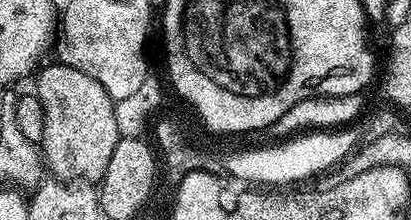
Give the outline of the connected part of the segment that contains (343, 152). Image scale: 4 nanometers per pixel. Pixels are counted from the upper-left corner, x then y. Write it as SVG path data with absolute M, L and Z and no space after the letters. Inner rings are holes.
M333 128L330 130L311 130L304 133L304 137L289 146L274 147L267 150L263 157L246 158L243 156L229 156L225 158L227 168L231 170L231 178L245 180L247 182L261 182L260 185L272 186L271 184L289 184L299 182L312 176L322 175L334 167L338 167L344 160L348 159L357 148L355 140L361 140L361 131L350 132L347 128Z

